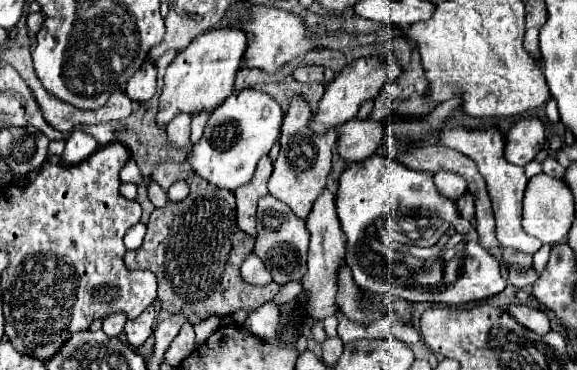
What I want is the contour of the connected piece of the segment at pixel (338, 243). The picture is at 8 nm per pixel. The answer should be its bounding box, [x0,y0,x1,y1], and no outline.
[302,189,346,319]

